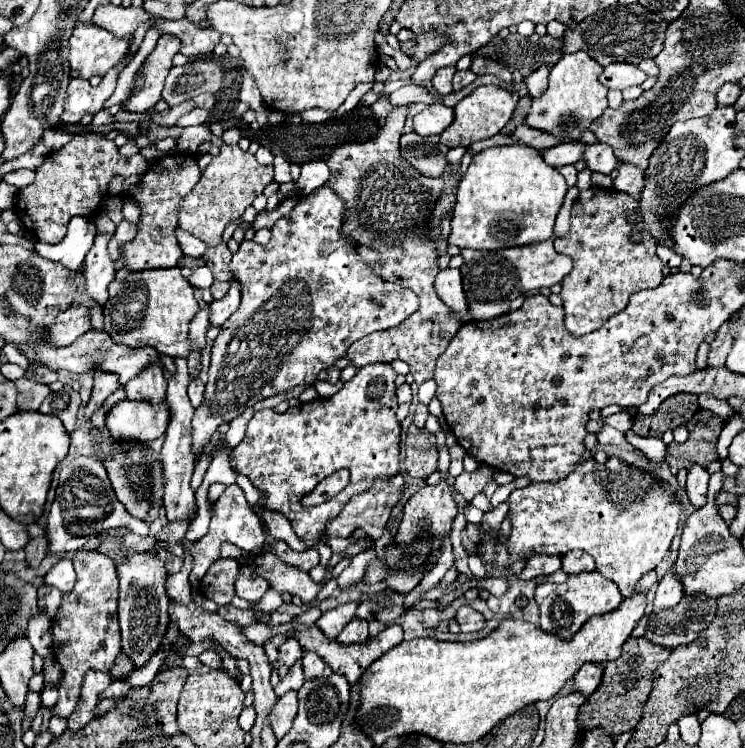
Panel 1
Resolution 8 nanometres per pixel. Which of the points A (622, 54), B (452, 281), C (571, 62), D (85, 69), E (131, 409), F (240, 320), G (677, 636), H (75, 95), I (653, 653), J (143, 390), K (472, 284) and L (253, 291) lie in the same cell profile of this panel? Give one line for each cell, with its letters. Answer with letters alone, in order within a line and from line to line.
A
B
C
D
E
F L
G
H
I
J
K

